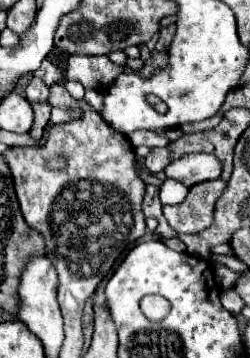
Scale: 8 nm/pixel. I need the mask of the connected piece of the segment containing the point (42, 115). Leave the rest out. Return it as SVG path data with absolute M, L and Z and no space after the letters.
M32 104L32 108L34 108L34 126L32 126L30 134L36 140L40 140L42 138L42 132L44 132L44 126L50 120L50 108L52 106L50 104Z

